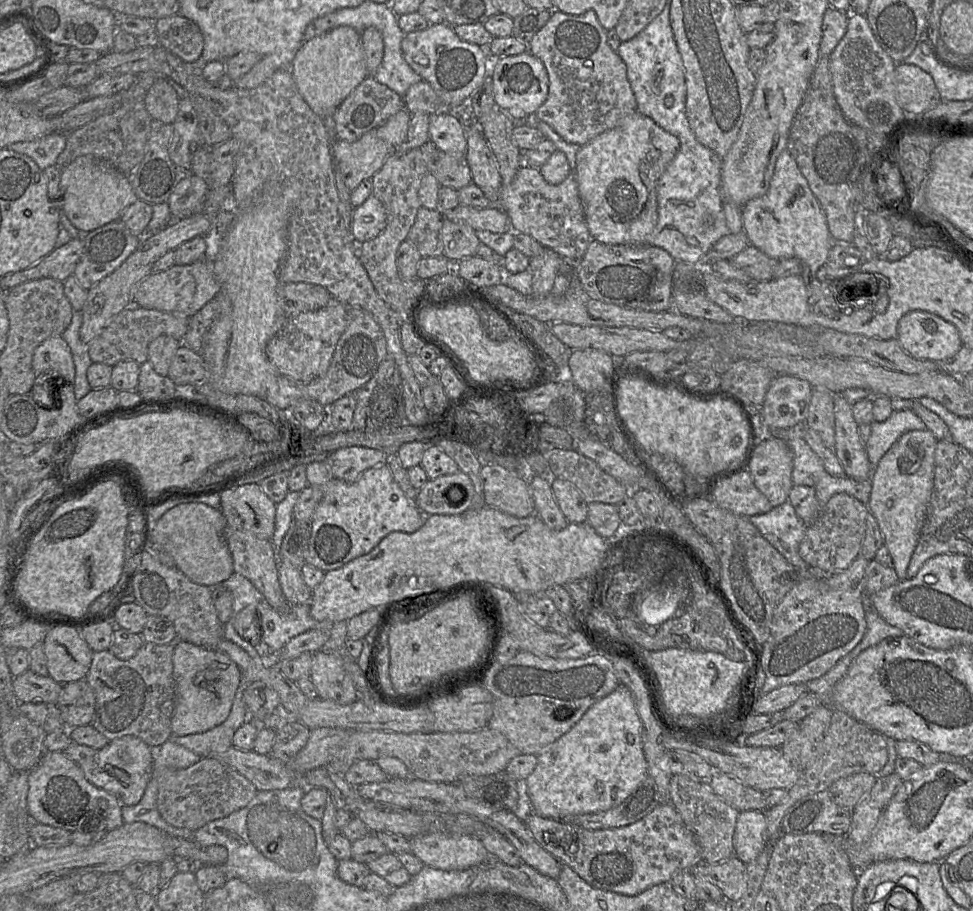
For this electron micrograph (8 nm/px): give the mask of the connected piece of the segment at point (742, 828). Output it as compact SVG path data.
M747 810L739 813L734 832L734 855L748 864L767 846L765 811Z

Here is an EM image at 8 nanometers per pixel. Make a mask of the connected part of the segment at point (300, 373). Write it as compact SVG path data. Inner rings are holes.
M333 298L324 308L286 319L282 329L267 344L267 356L280 375L299 381L313 380L328 370L336 344L348 324L348 306Z

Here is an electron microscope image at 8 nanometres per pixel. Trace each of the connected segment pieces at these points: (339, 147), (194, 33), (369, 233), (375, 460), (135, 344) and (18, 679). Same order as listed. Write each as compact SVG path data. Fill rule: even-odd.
M372 129L354 142L336 138L332 142L334 164L346 187L352 192L367 178L377 173L395 147L377 136Z
M174 14L154 21L159 45L186 63L199 59L204 38L199 26L192 20Z
M371 194L352 213L352 235L359 242L375 238L385 228L387 213L381 201Z
M346 446L323 457L334 478L353 483L368 469L386 464L387 454L365 446Z
M131 305L113 316L101 332L88 343L89 356L93 363L109 366L115 366L125 360L134 360L141 365L149 360L149 344L157 337L168 335L182 343L188 330L190 317Z
M30 669L13 678L13 690L19 702L55 703L63 684L50 676L41 676Z

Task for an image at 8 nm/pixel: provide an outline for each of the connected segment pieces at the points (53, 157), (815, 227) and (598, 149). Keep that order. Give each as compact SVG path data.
M54 132L34 141L11 144L7 149L30 157L41 170L45 170L56 165L65 146L66 133Z
M787 150L777 158L767 192L746 202L741 211L743 232L750 245L777 260L798 258L803 266L801 276L806 286L817 278L817 270L828 261L833 240L819 201Z
M638 111L628 115L613 129L605 131L589 143L581 146L576 154L576 179L579 196L582 203L585 222L593 239L606 244L642 245L649 244L649 236L653 232L658 221L657 184L658 180L677 154L680 147L679 140L657 125L651 118L642 115Z

